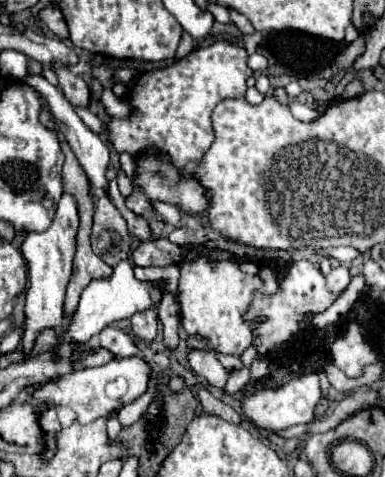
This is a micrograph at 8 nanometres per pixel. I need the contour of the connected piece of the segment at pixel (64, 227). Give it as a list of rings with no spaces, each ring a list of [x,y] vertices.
[[[62,194],[56,218],[52,226],[44,232],[30,232],[22,244],[22,256],[28,264],[30,288],[26,292],[26,332],[22,342],[32,344],[36,340],[36,332],[40,328],[60,328],[64,322],[64,292],[68,280],[72,276],[72,258],[76,252],[76,232],[78,232],[78,216],[76,216],[76,202],[72,196]]]

